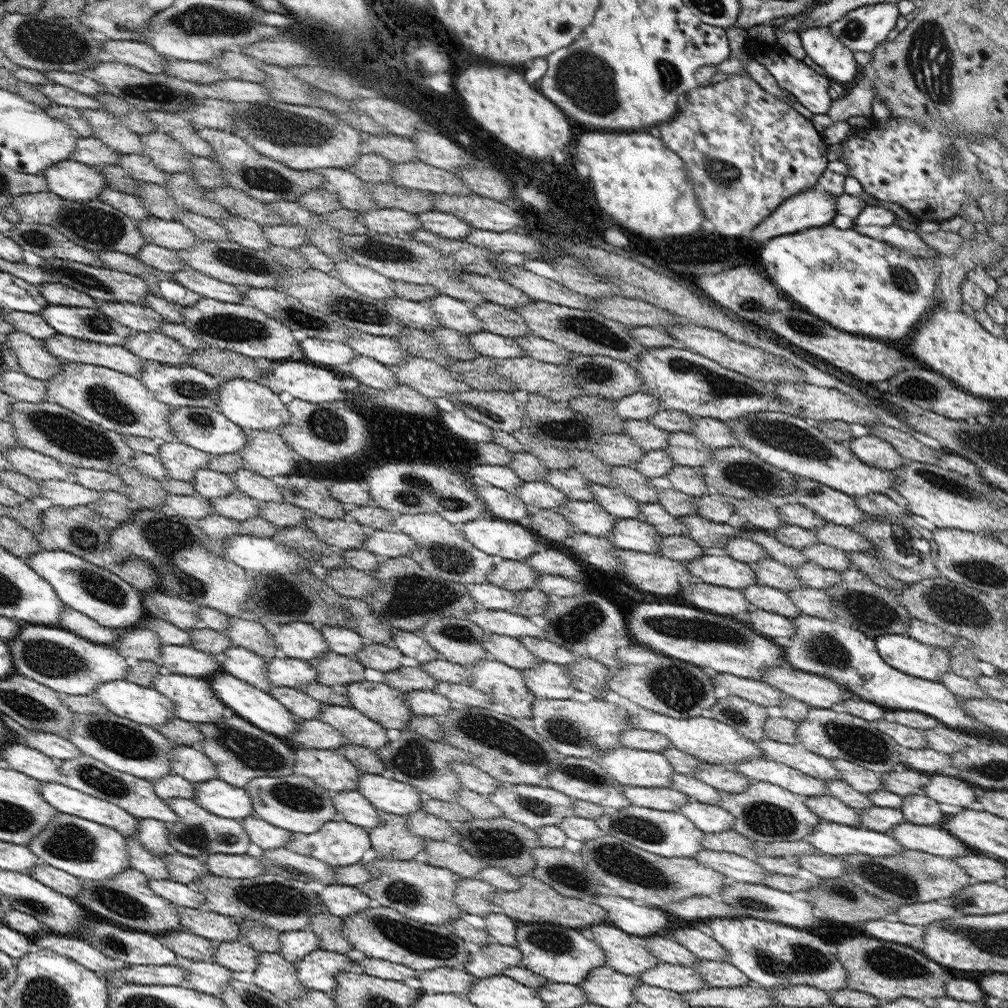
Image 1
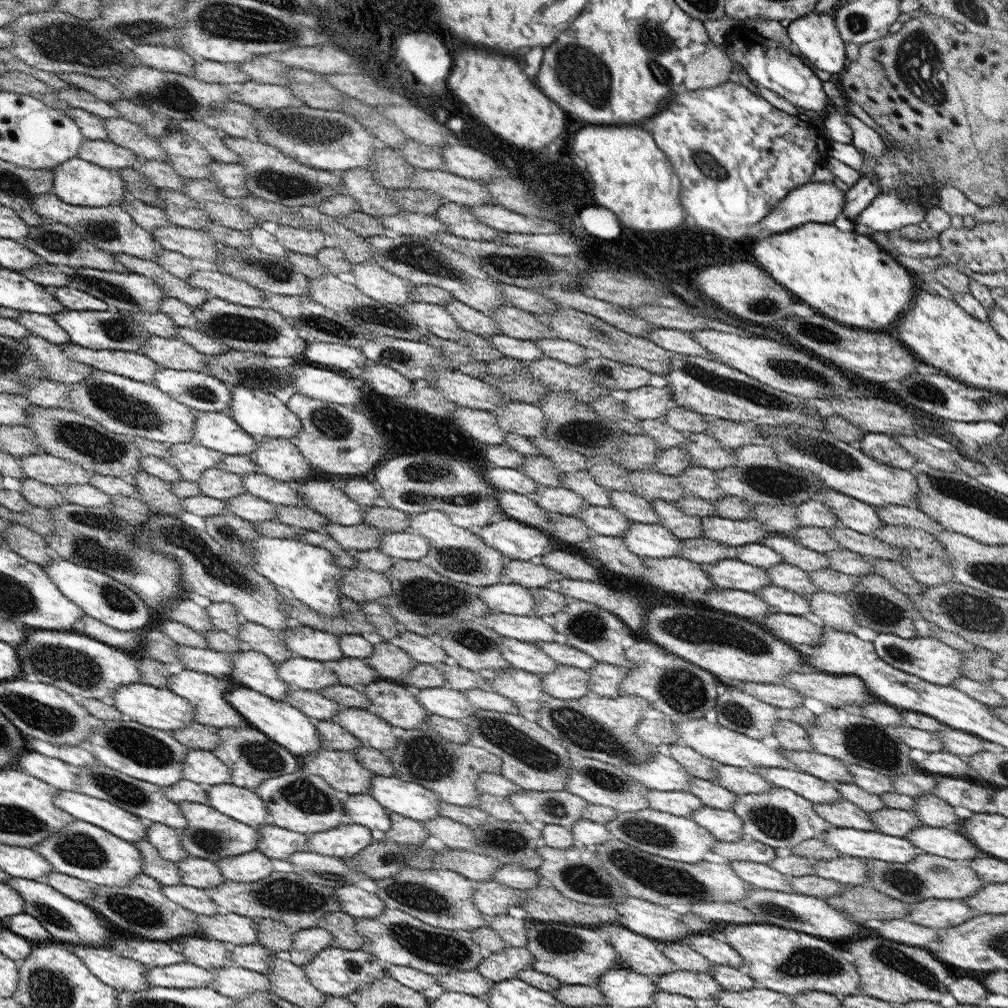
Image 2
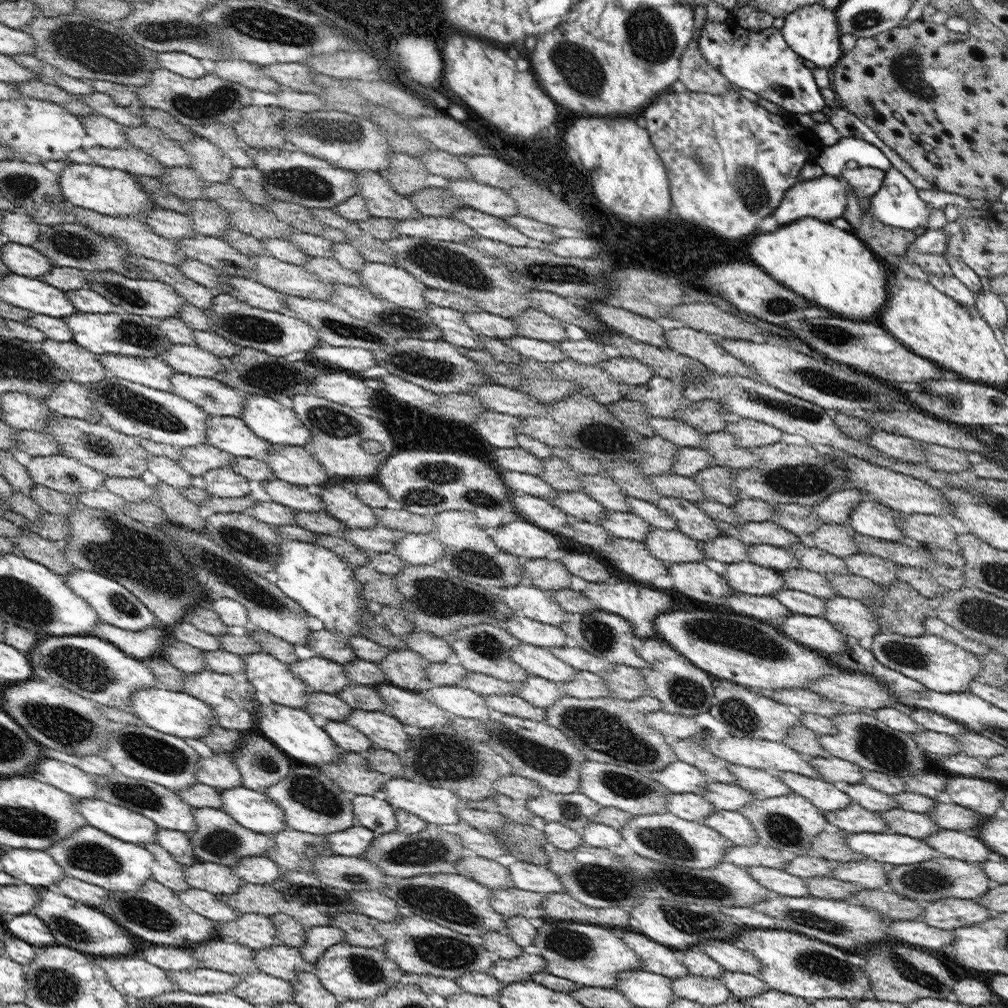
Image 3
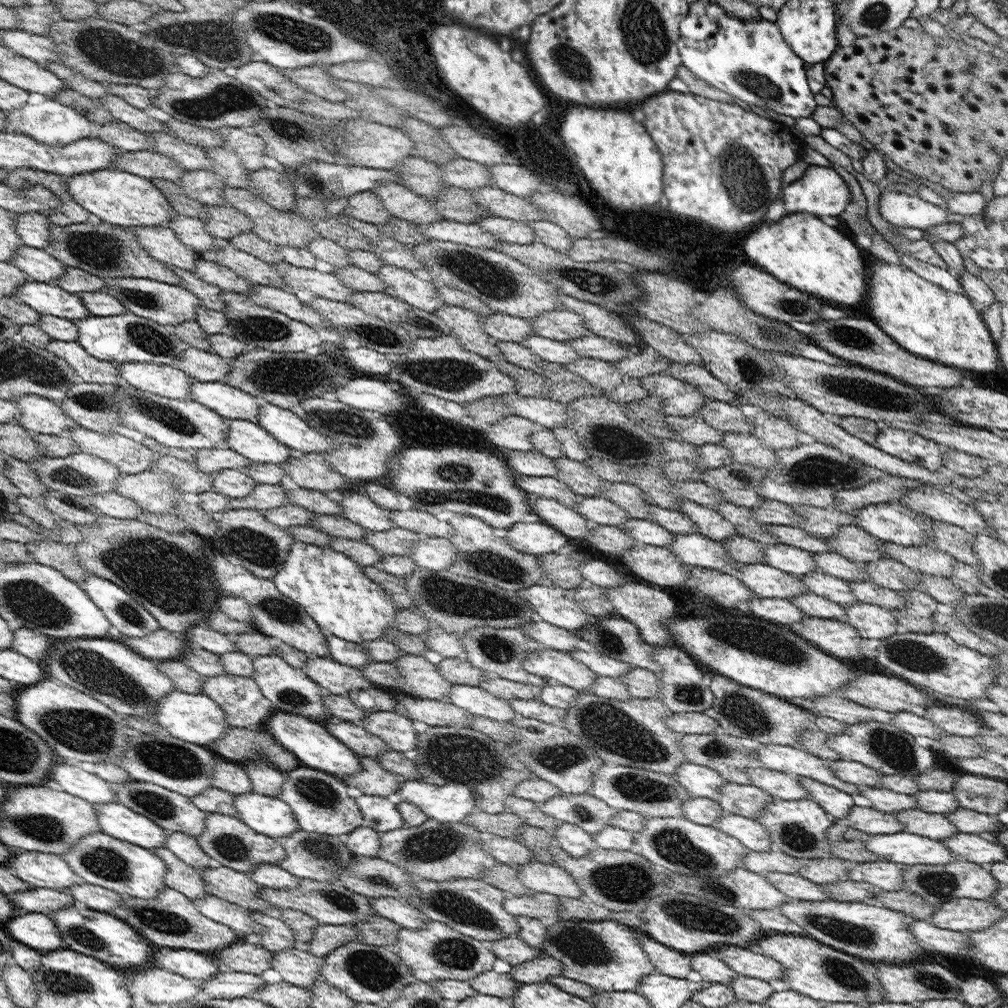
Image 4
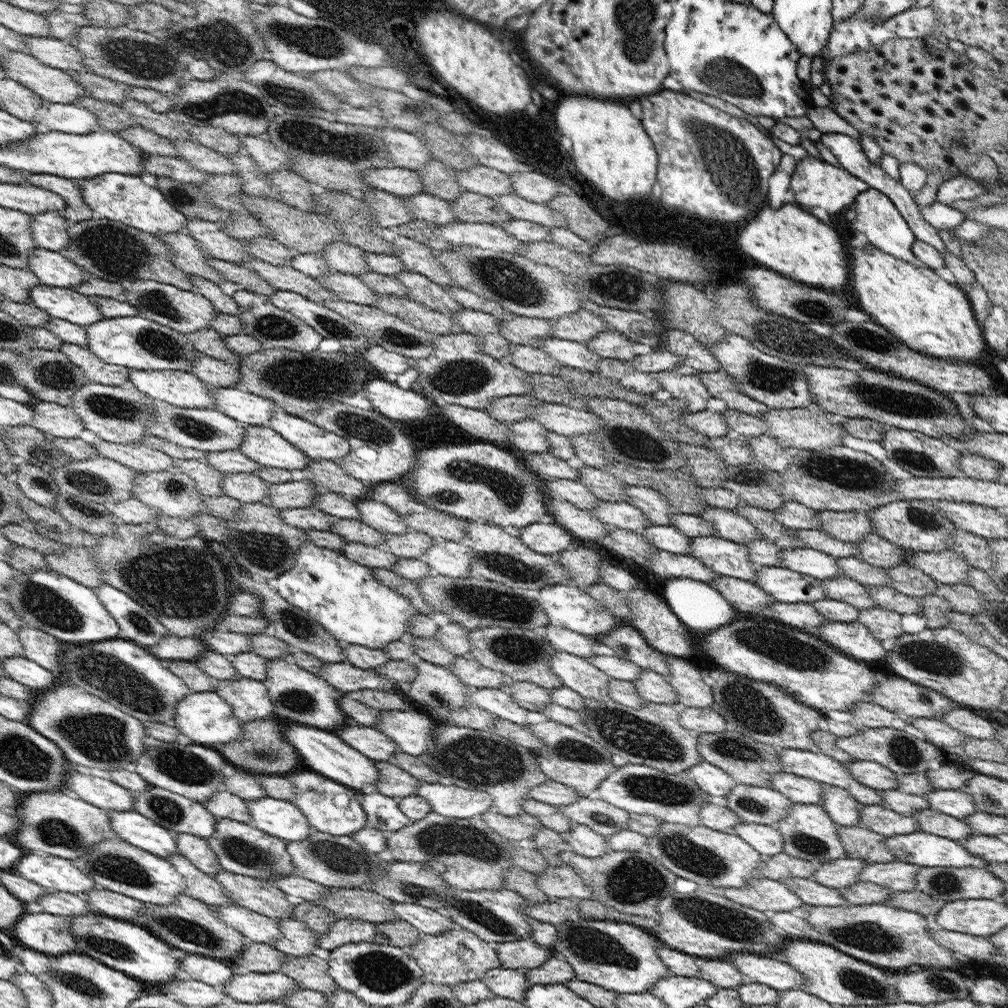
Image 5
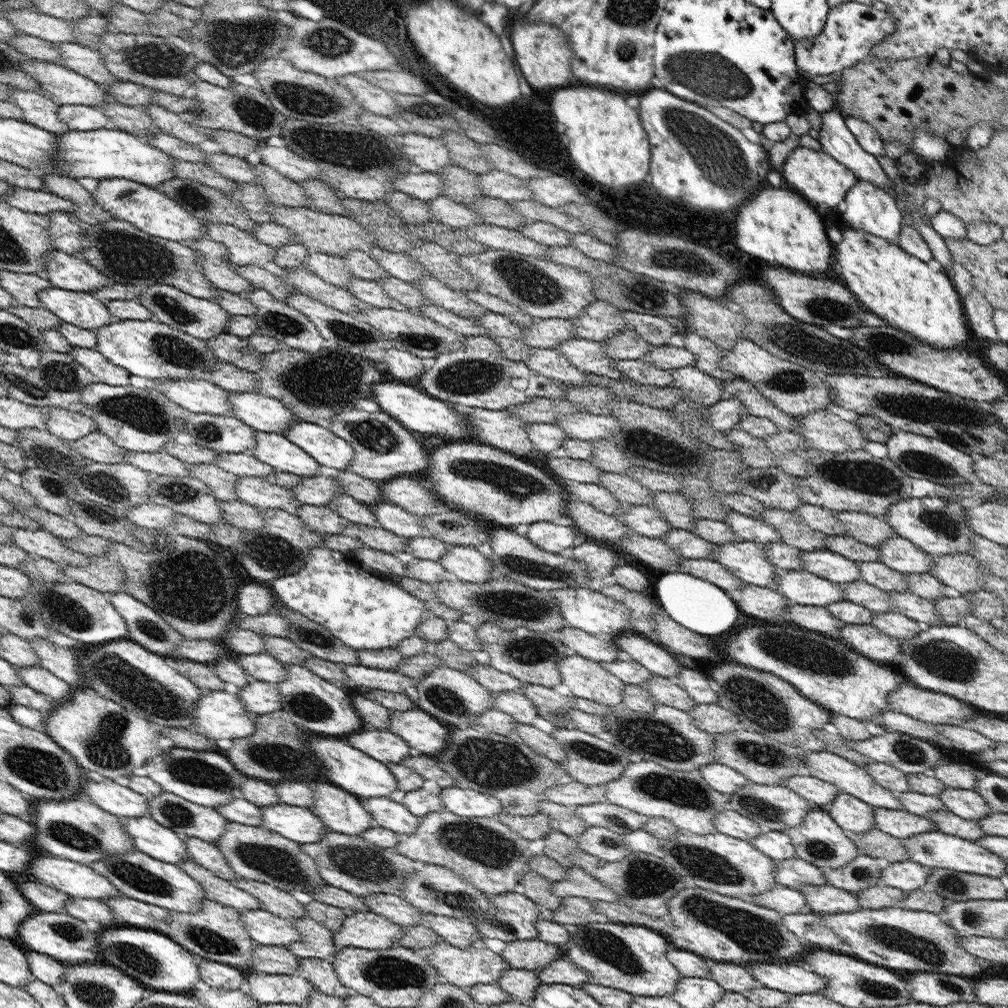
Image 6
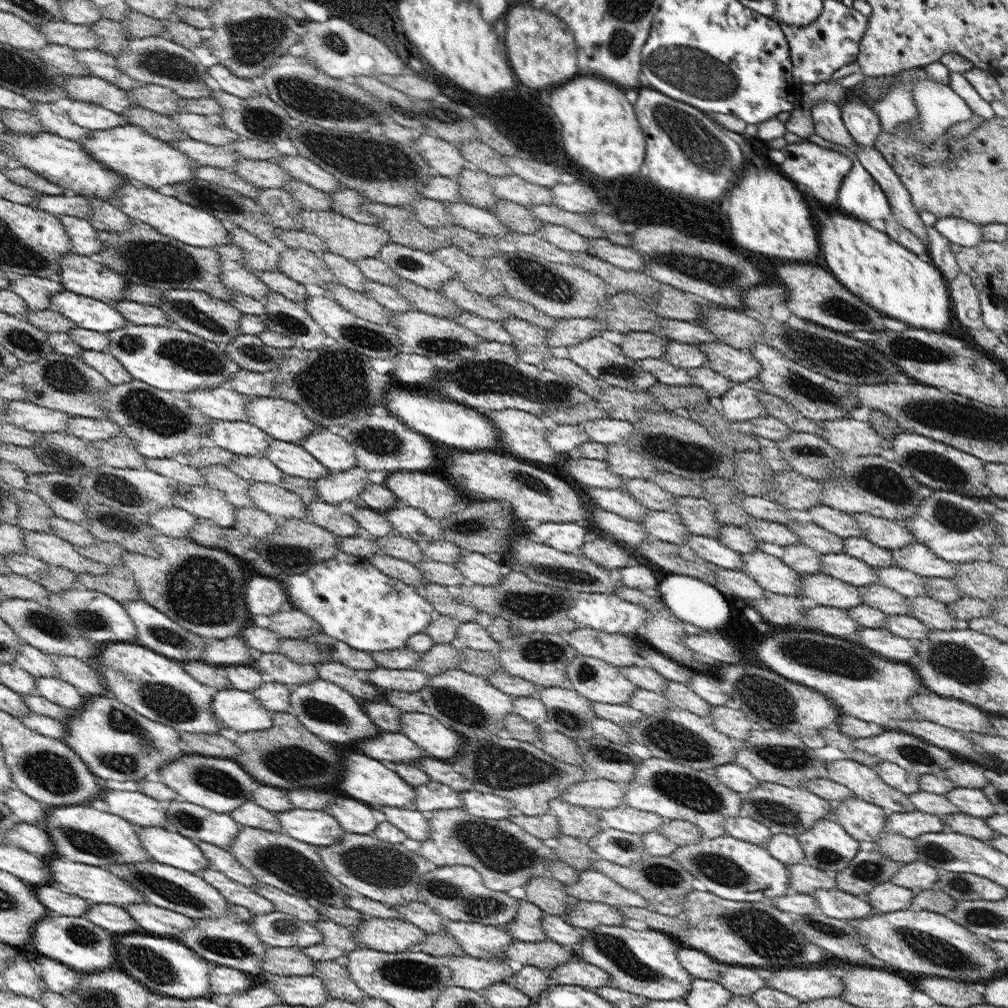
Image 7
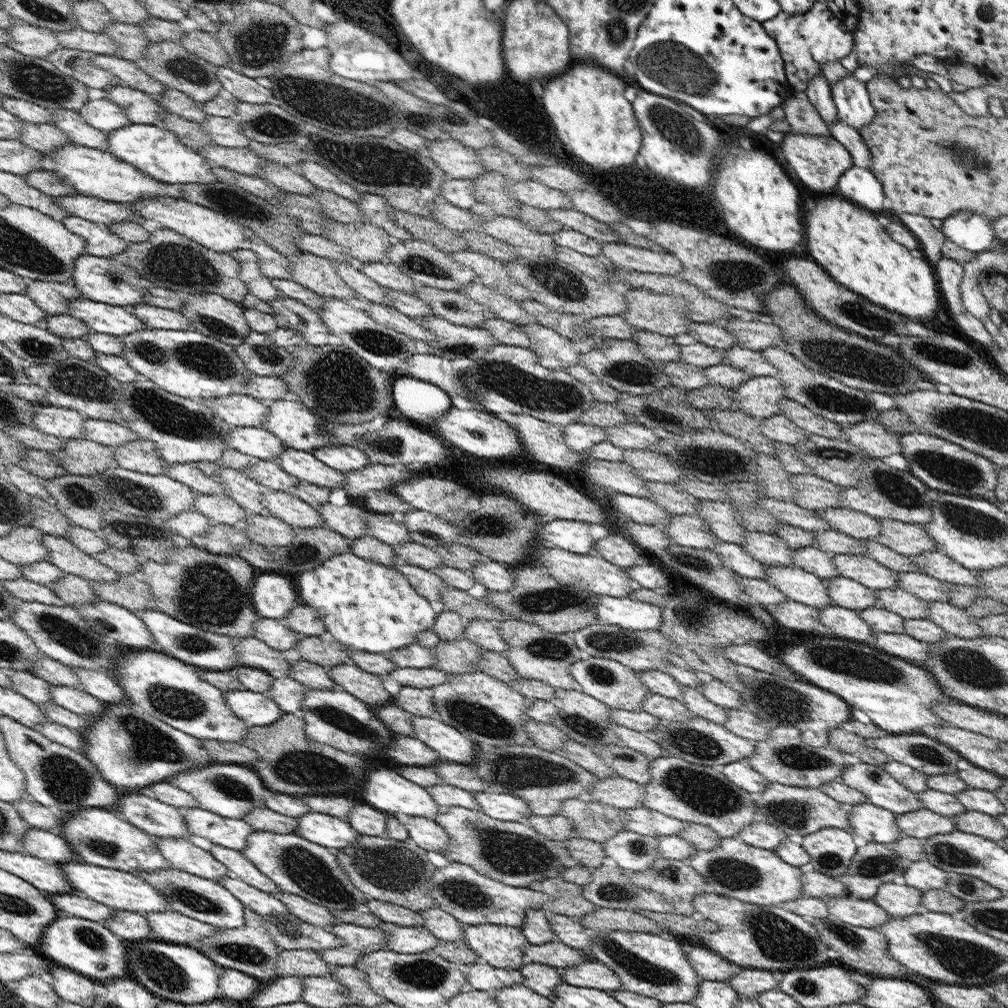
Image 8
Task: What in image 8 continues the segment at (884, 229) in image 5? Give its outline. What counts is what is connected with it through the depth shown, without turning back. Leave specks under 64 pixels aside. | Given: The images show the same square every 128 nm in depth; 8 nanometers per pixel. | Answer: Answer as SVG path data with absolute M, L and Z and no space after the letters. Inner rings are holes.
M851 166L839 176L835 194L859 208L875 214L883 212L885 203L882 185L869 169Z

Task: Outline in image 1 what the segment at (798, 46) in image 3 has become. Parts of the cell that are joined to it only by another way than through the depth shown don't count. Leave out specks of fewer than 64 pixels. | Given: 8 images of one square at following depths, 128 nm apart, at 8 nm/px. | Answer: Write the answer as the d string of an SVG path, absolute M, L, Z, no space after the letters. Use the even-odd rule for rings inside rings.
M817 26L817 28L805 28L797 32L802 48L817 66L825 71L825 76L837 84L851 83L860 73L860 66L856 64L853 54L840 44L829 32L828 26Z

